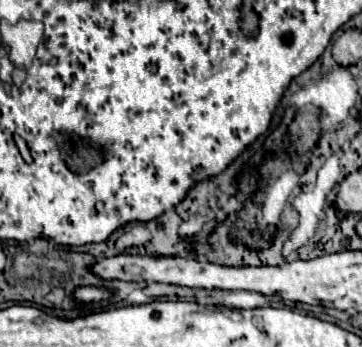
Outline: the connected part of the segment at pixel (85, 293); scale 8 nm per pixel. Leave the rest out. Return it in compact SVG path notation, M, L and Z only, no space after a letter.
M86 286L86 288L78 288L74 292L74 298L80 302L96 302L102 298L108 298L108 288L94 288L94 286Z

